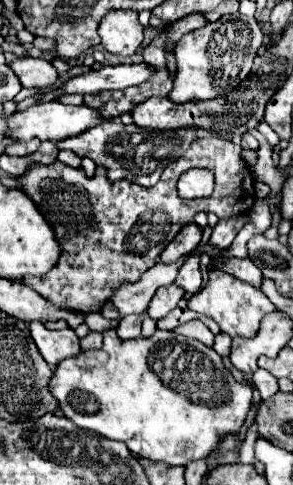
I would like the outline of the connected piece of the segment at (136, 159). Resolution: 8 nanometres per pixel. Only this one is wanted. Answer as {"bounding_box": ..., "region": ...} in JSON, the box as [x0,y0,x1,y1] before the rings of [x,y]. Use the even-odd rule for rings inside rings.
{"bounding_box":[58,120,200,186],"region":[[[104,120],[94,128],[88,128],[86,132],[66,138],[58,142],[58,150],[72,150],[80,158],[90,158],[96,162],[96,166],[104,166],[108,170],[110,180],[130,180],[138,186],[154,186],[160,180],[162,170],[172,164],[176,158],[180,158],[194,138],[200,136],[200,130],[196,128],[182,128],[182,130],[146,130],[138,128],[136,124],[122,124]]]}

